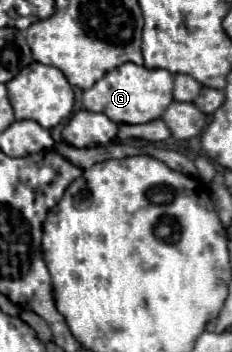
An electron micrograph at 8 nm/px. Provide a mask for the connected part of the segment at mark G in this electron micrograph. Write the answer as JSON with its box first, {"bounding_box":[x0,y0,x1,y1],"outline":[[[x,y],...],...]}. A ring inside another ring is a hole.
{"bounding_box":[82,62,174,124],"outline":[[[126,62],[120,68],[106,72],[92,88],[88,88],[82,96],[82,104],[86,110],[102,112],[118,124],[146,124],[166,112],[166,106],[174,100],[172,86],[174,78],[168,70],[148,70]]]}

